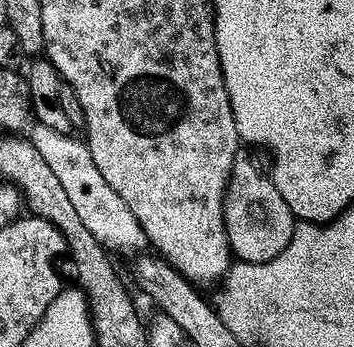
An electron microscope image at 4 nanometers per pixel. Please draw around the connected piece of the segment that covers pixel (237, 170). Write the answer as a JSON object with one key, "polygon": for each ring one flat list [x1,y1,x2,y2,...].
{"polygon":[[246,154,236,156,233,162,223,199,223,217,231,251,244,264,260,264,277,258,277,254,285,250,297,223,289,206,285,206,285,198,277,194,277,186,270,175,264,169,262,172]]}

